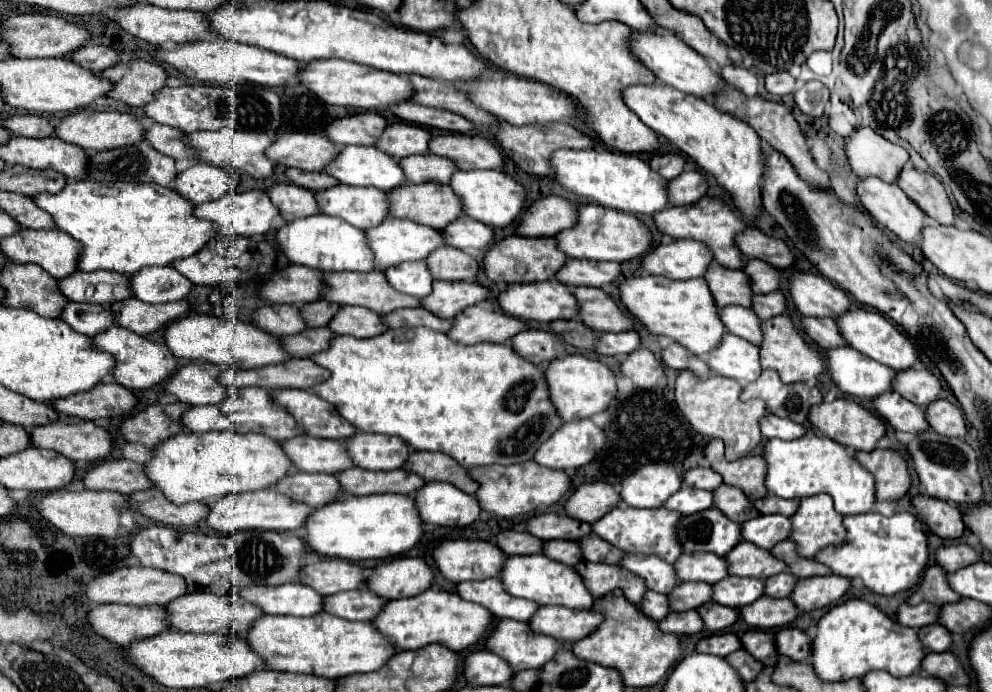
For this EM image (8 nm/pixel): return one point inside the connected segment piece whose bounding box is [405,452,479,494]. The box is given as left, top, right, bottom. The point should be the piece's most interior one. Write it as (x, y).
(432, 466)

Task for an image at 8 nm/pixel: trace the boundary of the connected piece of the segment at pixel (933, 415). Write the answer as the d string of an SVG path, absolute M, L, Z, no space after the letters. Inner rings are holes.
M939 400L929 404L927 418L929 418L931 430L935 430L941 436L949 436L949 438L967 436L967 424L965 424L963 412L959 406L951 404L949 400Z

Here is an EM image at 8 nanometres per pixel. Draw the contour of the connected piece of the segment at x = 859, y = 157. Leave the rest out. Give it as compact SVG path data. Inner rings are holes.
M859 128L853 136L845 138L845 152L859 178L875 176L889 184L897 184L897 174L901 174L909 160L905 148L885 140L871 128Z

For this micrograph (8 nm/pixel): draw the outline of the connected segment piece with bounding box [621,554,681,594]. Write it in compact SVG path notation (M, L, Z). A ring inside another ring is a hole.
M627 554L621 562L623 568L631 570L633 574L641 576L647 582L649 590L655 592L663 592L669 594L669 590L673 590L675 586L679 586L679 578L675 576L673 564L665 562L663 558L653 556L645 556L645 554Z

